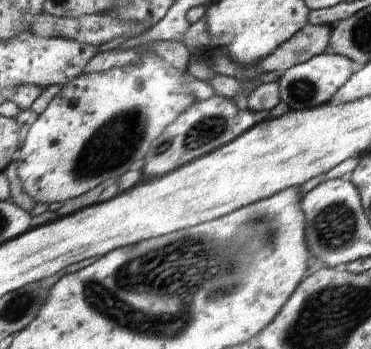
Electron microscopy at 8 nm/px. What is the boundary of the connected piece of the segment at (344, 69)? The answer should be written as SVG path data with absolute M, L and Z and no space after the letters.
M325 51L287 69L277 81L279 98L291 111L304 111L328 104L330 98L353 76L352 61L348 57Z

